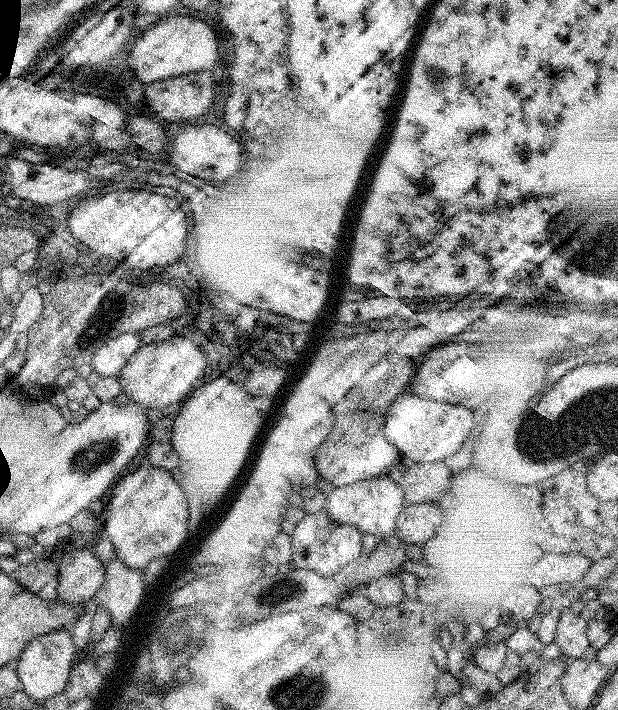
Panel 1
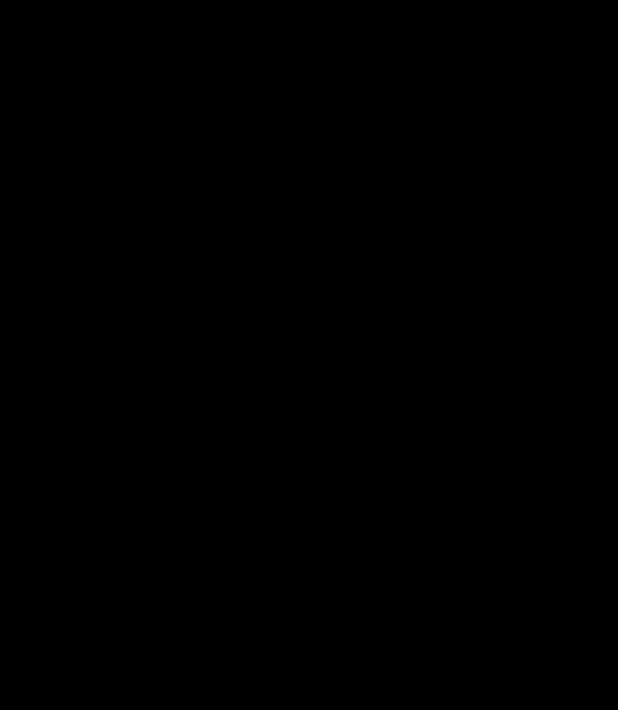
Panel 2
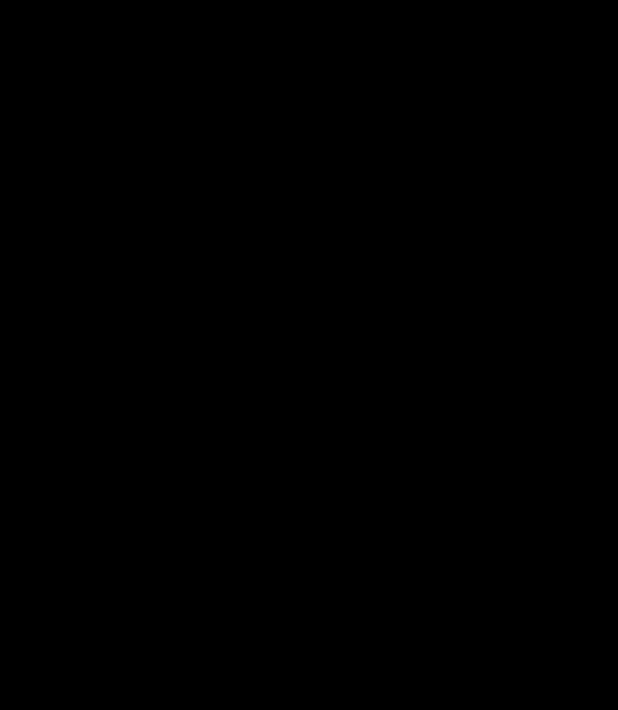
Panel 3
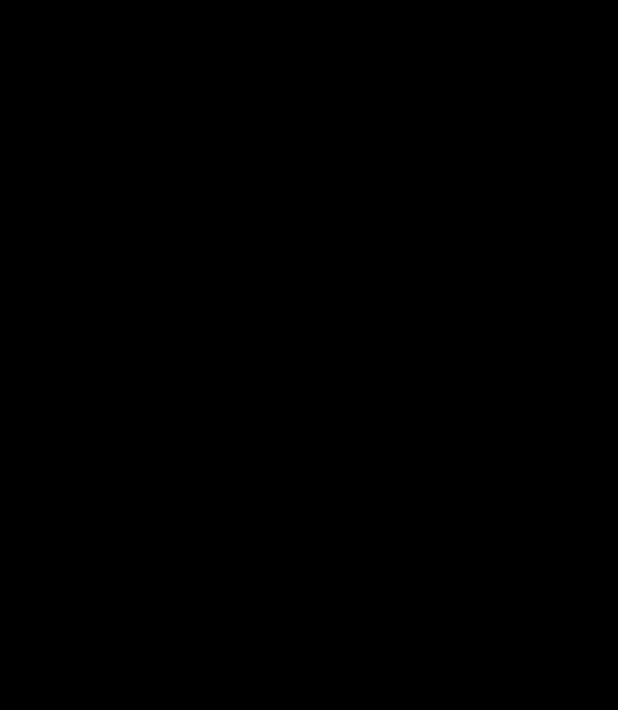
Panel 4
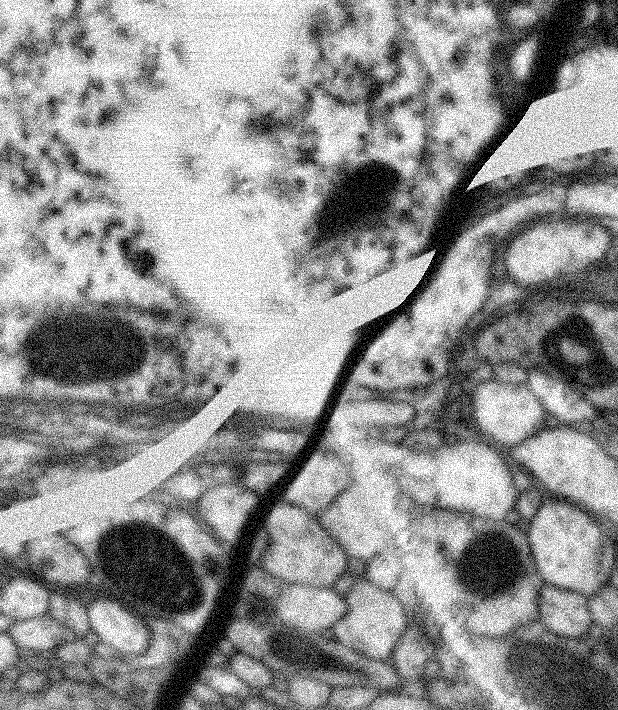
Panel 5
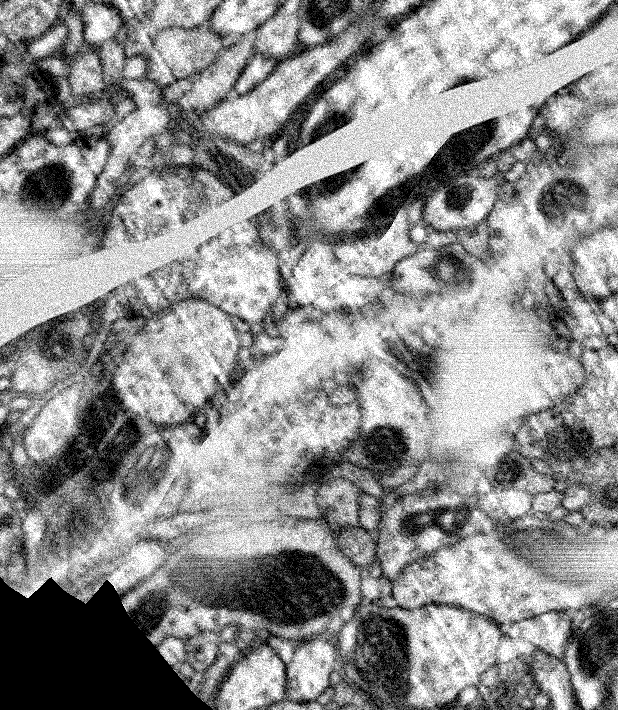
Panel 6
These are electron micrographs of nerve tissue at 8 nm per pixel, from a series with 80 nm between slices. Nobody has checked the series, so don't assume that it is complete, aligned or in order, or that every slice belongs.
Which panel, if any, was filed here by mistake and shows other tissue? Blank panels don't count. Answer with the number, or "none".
6

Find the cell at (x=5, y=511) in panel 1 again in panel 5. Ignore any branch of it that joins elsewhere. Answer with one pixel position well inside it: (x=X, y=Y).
(x=569, y=464)

